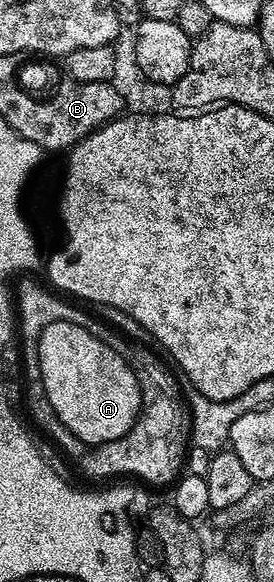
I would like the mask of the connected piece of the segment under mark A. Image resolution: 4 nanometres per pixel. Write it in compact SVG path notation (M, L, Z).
M49 322L39 335L40 381L57 418L88 446L113 442L135 425L143 406L135 371L102 335L73 322Z

